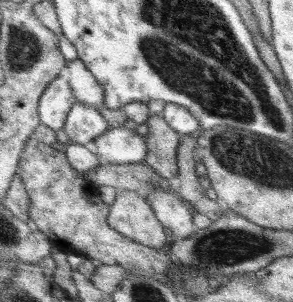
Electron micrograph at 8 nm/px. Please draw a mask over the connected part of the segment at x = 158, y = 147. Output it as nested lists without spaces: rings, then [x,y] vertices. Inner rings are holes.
[[[161,114],[150,116],[146,124],[148,134],[144,162],[157,175],[167,180],[174,178],[178,174],[176,156],[182,135],[175,132]]]

